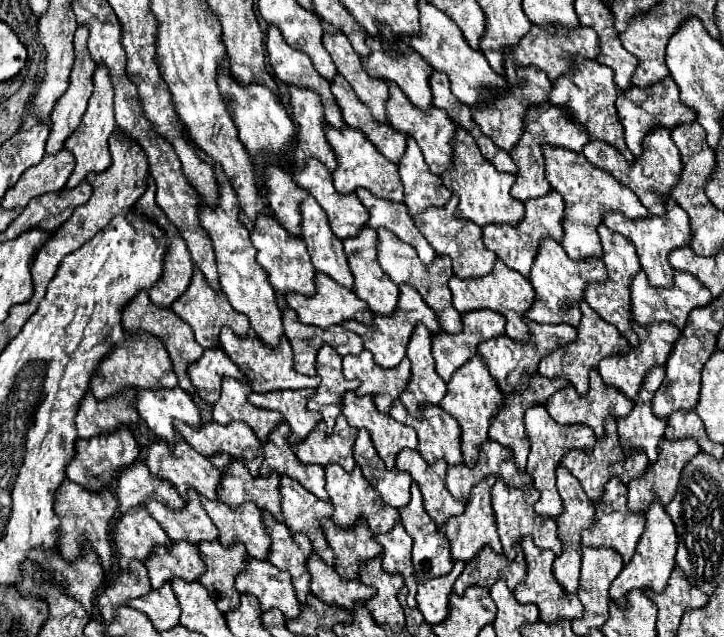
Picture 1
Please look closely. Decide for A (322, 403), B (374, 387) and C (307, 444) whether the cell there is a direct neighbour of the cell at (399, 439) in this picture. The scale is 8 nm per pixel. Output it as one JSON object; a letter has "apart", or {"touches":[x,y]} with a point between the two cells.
{"A":{"touches":[340,398]},"B":{"touches":[372,400]},"C":{"touches":[347,421]}}

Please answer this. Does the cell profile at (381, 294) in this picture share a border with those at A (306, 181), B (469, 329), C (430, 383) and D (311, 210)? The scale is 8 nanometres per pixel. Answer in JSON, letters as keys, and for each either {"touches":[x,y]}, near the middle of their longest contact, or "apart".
{"A":{"touches":[357,234]},"B":"apart","C":"apart","D":{"touches":[347,264]}}

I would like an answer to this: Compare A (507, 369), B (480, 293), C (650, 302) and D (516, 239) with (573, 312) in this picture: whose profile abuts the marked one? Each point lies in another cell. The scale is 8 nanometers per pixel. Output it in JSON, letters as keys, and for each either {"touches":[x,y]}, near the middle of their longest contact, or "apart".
{"A":{"touches":[548,323]},"B":{"touches":[534,295]},"C":"apart","D":{"touches":[536,250]}}

